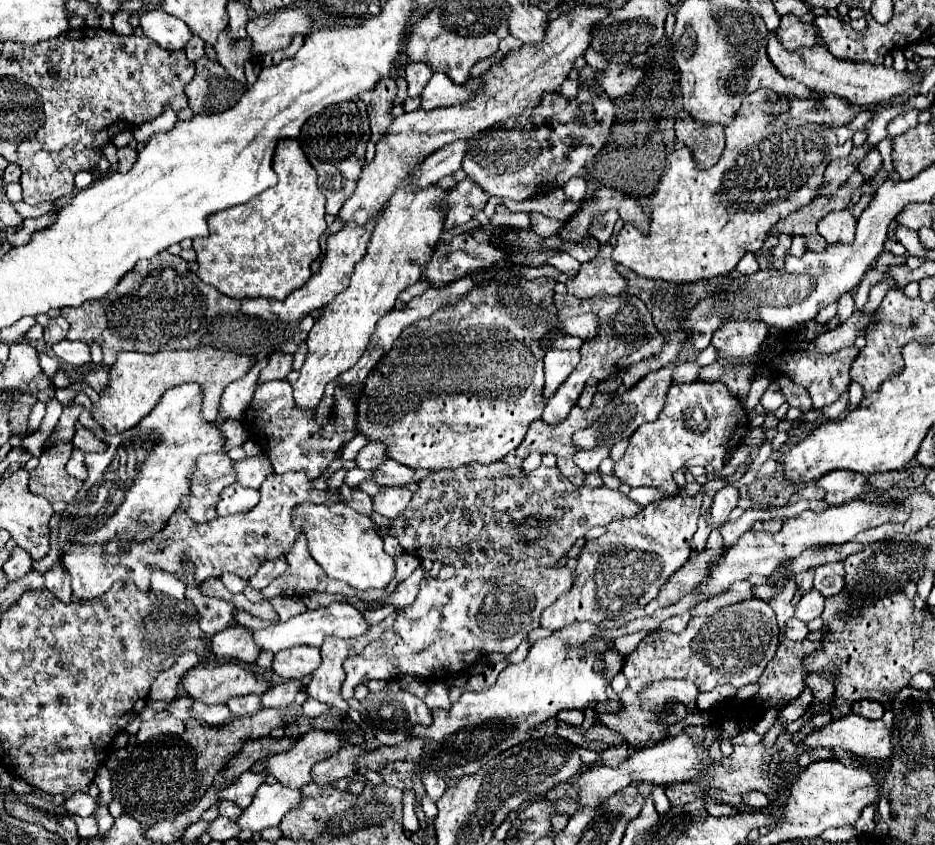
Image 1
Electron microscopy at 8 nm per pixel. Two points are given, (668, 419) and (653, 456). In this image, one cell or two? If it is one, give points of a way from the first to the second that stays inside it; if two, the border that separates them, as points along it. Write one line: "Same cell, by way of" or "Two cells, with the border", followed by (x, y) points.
Same cell, by way of (664, 438)

